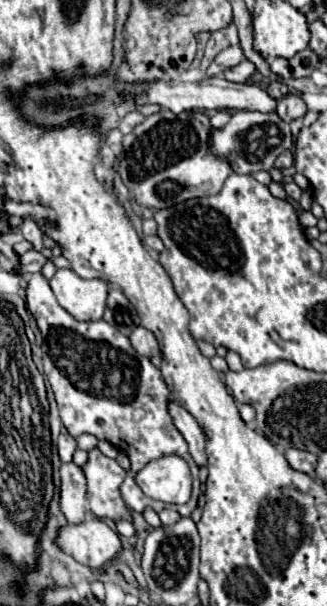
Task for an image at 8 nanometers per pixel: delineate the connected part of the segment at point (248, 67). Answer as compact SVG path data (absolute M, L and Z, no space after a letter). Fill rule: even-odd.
M243 59L237 67L231 67L229 71L225 71L223 73L223 77L227 79L227 81L235 81L235 83L245 83L251 75L253 75L253 71L255 71L255 65L251 63L251 61L247 61L247 59Z

